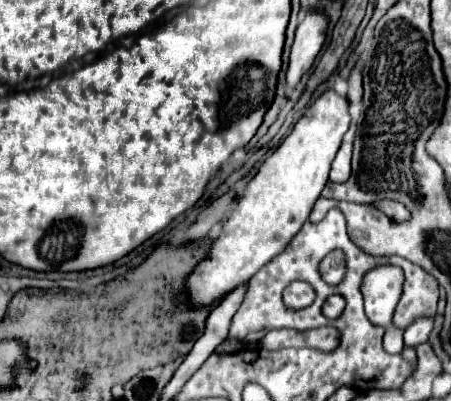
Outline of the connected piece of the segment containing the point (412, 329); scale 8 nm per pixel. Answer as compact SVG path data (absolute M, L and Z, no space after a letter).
M419 318L415 324L409 324L409 328L405 330L405 336L413 336L415 344L407 344L407 346L415 348L421 342L427 342L429 334L433 330L433 324L435 324L435 318Z

